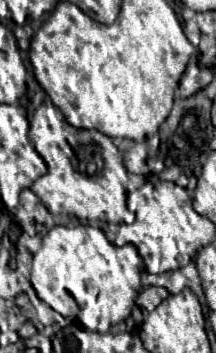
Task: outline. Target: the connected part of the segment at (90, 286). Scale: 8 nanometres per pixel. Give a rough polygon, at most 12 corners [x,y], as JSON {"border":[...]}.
{"border":[[54,226],[34,254],[38,298],[86,330],[130,316],[134,246]]}

